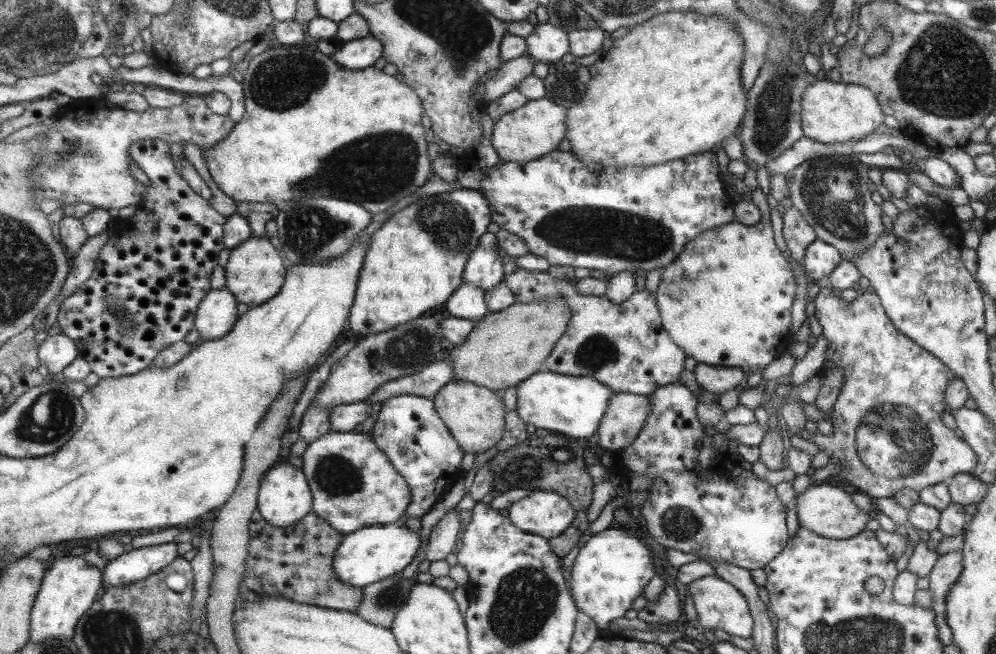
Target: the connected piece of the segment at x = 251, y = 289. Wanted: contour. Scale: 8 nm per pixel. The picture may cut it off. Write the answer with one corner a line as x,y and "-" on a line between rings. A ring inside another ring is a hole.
251,237
231,250
229,261
225,266
226,288
234,293
241,304
259,306
274,299
285,286
289,264
279,249
276,240

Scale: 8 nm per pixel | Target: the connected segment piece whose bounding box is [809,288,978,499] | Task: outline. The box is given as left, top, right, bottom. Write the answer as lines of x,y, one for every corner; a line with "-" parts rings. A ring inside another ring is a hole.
829,288
819,289
818,293
812,300
814,304
814,317
817,319
821,327
821,335
827,341
827,350
825,350
824,363
838,366
842,374
842,383
839,387
836,401
833,403
830,412
830,423
832,424
832,432
827,435
825,440
809,440
817,446
819,451
823,451
830,460
836,460
839,463
838,474
847,480
851,486
855,486
859,493
864,493
870,498
889,498
897,490
902,488
911,488
917,493
924,488
930,487
937,483
947,482
957,473
968,473
974,471
977,464
977,455
971,450
971,447
961,438
957,438
949,428
945,428
945,424
941,422
941,414
945,412
945,401
943,400
943,390
946,390
948,384
954,380
954,373
950,371
937,357
931,356
929,352
914,343
904,333
900,333
894,327
894,323
885,313
885,309
881,305
879,297
873,292
862,292
857,295
851,302
845,302
841,297
833,295

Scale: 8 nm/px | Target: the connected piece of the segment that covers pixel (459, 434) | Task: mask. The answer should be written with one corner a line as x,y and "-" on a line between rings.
450,380
439,388
432,401
439,418
465,454
483,457
501,440
505,408
491,389
471,381

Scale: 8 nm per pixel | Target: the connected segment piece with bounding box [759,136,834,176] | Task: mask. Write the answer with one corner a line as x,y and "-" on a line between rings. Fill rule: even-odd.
805,136
790,148
787,148
781,156
768,160
762,167
760,172
771,172
771,174
785,175
789,170
793,170
801,166
803,161
813,159
821,155
834,155
833,145
820,144
813,140
807,139

